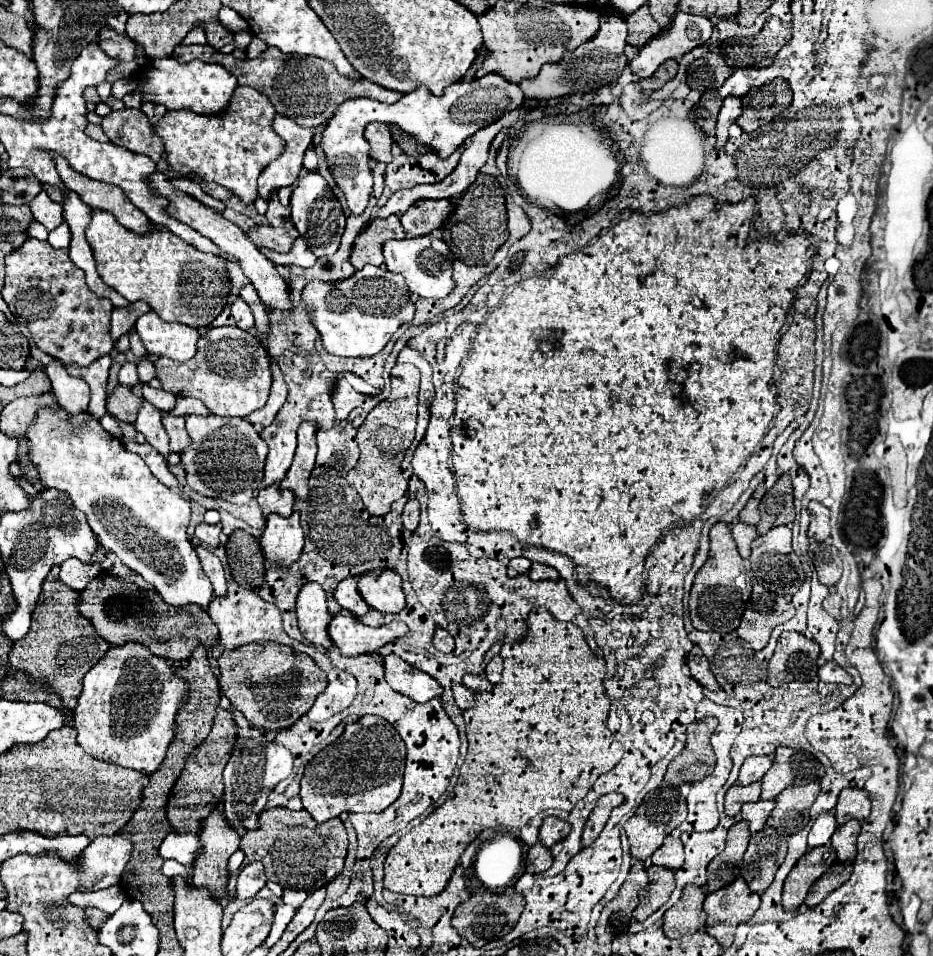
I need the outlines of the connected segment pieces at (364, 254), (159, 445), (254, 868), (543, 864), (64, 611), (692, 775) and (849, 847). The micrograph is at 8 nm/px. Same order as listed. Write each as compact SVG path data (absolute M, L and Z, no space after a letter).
M388 217L388 219L374 219L364 233L360 233L354 241L354 249L350 255L350 261L356 269L362 269L366 263L372 265L382 265L384 263L384 255L382 255L382 247L388 239L404 239L406 233L400 225L398 217Z
M142 401L140 409L138 409L138 419L136 419L134 425L140 433L144 433L146 441L154 449L158 449L164 457L168 457L168 453L170 453L168 435L162 427L162 413L156 407L152 407L148 401Z
M248 863L242 867L236 883L236 897L238 899L252 899L262 887L266 885L266 873L264 865L260 863Z
M536 843L528 849L528 855L526 855L526 871L528 873L542 873L546 869L552 867L552 853L548 847L544 847L542 843Z
M60 565L52 567L52 573L48 573L44 589L32 613L30 631L14 643L10 665L14 669L24 669L26 673L30 673L30 679L50 683L52 689L62 697L64 707L74 709L82 691L82 677L106 655L110 643L94 631L92 623L86 617L80 615L80 593L64 585L58 579L58 573Z
M706 717L702 721L694 721L686 729L684 749L674 757L666 771L666 781L670 785L696 783L708 775L712 775L716 765L716 755L710 745L710 735L716 727L716 719Z
M852 819L852 821L844 823L844 825L840 825L836 829L836 833L832 835L832 847L836 849L840 861L856 857L856 839L858 839L858 833L860 833L860 821Z

